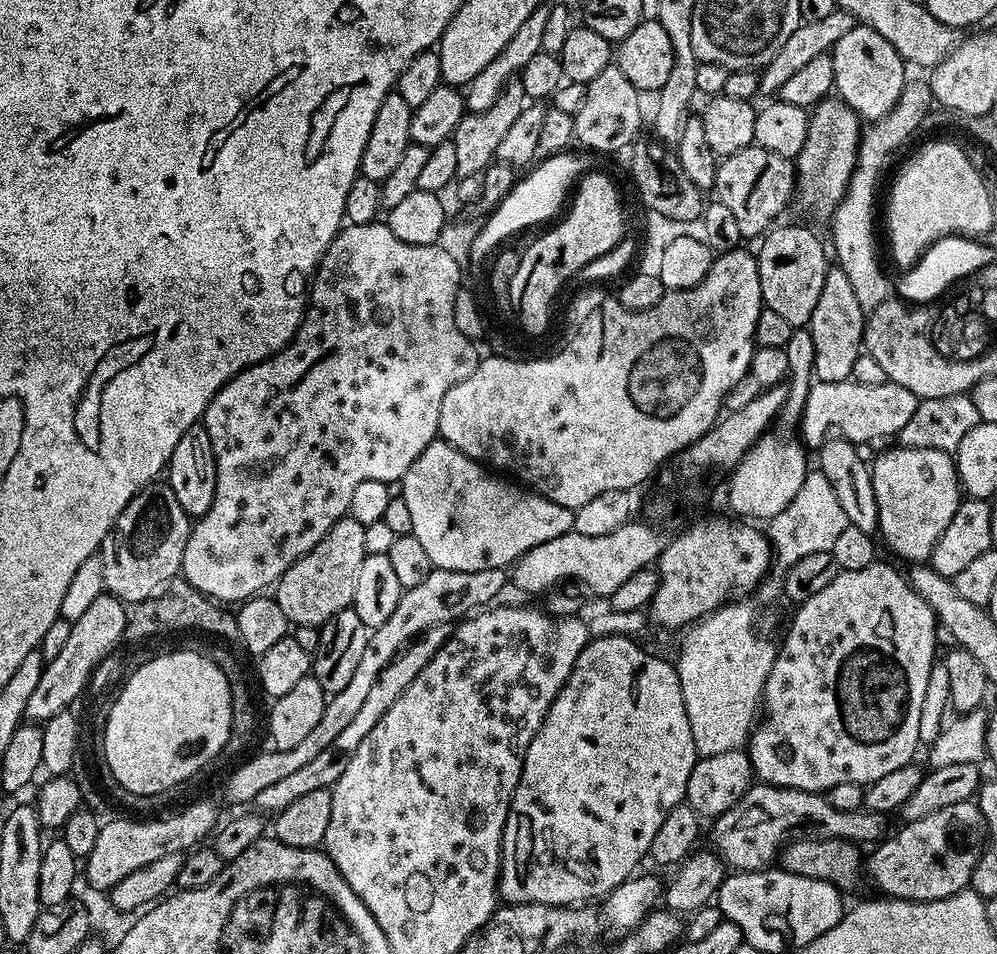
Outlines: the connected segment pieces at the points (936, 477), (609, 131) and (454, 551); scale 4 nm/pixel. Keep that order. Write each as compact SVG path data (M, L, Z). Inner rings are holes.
M894 446L870 464L874 498L878 502L878 536L896 556L912 562L928 562L946 526L958 510L962 485L956 474L956 461L938 449Z
M615 62L608 64L598 78L586 86L586 98L574 117L575 139L596 152L620 152L640 132L640 100L642 93L622 74Z
M439 438L432 440L430 446L426 446L422 454L418 454L410 470L406 470L402 481L402 495L410 509L410 519L414 521L412 535L418 538L418 542L422 542L426 554L430 554L433 568L471 572L491 568L507 569L516 563L519 556L526 554L526 550L542 542L550 542L550 538L558 538L577 527L577 513L573 509L558 506L558 502L539 492L525 490L511 479L499 480L491 474L496 475L481 461L471 460Z

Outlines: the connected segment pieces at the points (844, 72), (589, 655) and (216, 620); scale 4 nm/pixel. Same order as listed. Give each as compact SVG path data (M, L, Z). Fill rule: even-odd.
M854 30L838 42L830 53L834 62L834 92L843 103L853 108L861 121L873 122L880 120L898 102L906 81L906 62L882 38L882 34L871 30Z
M628 634L622 636L597 636L589 639L588 645L582 650L582 654L578 654L578 662L574 662L574 670L570 670L570 678L566 678L562 690L558 690L558 694L554 698L554 702L550 706L550 710L546 714L542 726L534 734L534 738L526 750L522 774L518 778L518 786L512 795L510 810L506 814L506 826L504 827L502 846L500 847L500 883L498 885L498 896L504 904L554 904L557 906L576 906L581 902L592 902L597 898L607 896L608 893L615 890L622 881L629 879L629 877L639 869L636 867L639 866L640 859L645 859L645 857L648 856L648 847L650 846L650 842L654 842L654 834L658 830L658 826L662 826L662 818L666 818L666 814L670 814L670 810L673 806L681 803L681 801L687 797L690 770L694 770L698 759L698 753L694 746L694 734L690 730L690 718L686 718L686 702L682 698L682 686L680 685L680 679L676 673L676 665L671 659L663 660L662 657L655 656L654 653L647 652L644 648L639 648L632 640L635 639Z
M183 578L173 580L165 592L158 594L158 598L150 598L135 605L131 609L124 635L129 641L144 640L147 636L158 635L159 632L184 632L187 628L197 628L200 632L209 632L212 636L225 636L233 641L238 637L238 622L235 615L212 597L203 596Z

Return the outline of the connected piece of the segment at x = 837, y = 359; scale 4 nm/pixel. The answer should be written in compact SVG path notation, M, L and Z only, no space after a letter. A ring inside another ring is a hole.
M838 266L829 267L810 325L814 340L813 373L817 381L842 382L849 379L854 361L862 351L865 319L866 314L862 306L858 306L858 298L854 295L854 286L850 286L850 278L846 278Z

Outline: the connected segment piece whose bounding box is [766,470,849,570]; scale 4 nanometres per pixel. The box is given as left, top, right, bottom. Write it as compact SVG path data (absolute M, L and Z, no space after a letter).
M812 470L807 473L797 497L786 510L769 519L766 526L766 535L772 541L774 549L775 563L781 564L781 569L787 570L794 562L798 562L798 558L806 558L806 554L832 551L838 534L848 528L849 522L842 511L842 505L834 495L834 486L826 482L826 474Z

